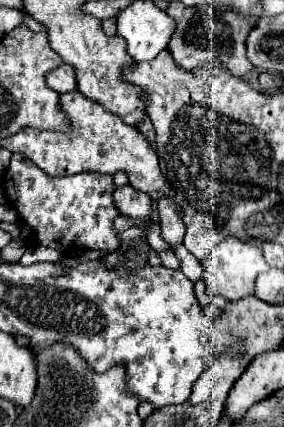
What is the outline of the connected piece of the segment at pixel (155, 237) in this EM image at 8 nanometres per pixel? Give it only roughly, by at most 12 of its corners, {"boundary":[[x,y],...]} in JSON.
{"boundary":[[150,223],[150,246],[158,253],[171,248],[161,237],[160,225]]}

